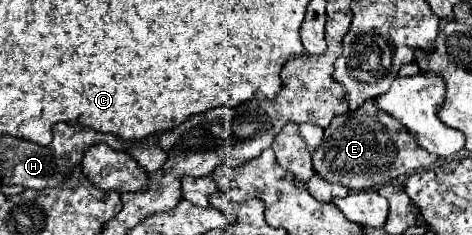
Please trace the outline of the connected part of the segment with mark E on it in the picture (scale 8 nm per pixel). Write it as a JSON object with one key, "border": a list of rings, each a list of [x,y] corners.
{"border":[[[366,100],[354,112],[332,120],[332,124],[324,130],[322,144],[314,150],[312,162],[314,170],[330,182],[338,182],[348,190],[372,190],[398,176],[428,170],[438,162],[438,156],[426,152],[426,148],[422,148],[394,116],[388,116],[384,110],[376,108],[374,100]]]}

